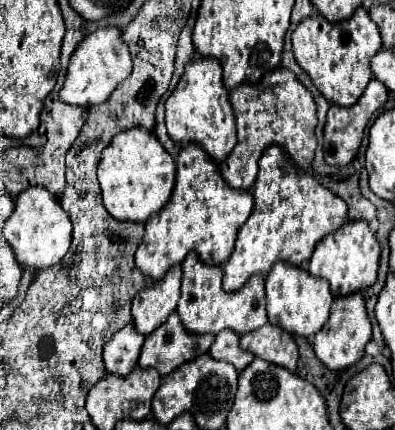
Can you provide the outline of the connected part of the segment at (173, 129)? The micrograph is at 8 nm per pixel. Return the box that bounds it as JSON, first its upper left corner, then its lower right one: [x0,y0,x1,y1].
[165,56,237,164]

